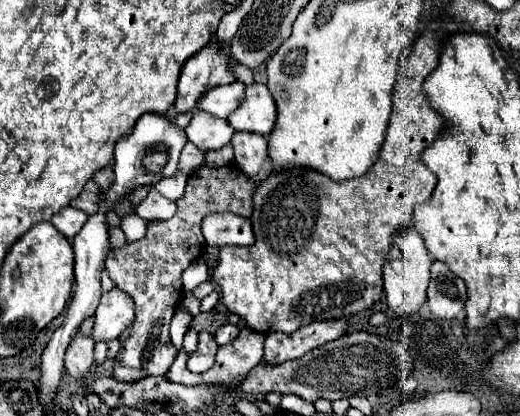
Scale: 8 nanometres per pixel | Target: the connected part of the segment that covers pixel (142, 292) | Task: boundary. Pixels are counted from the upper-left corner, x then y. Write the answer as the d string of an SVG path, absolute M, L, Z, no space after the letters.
M199 167L187 179L185 195L177 199L177 213L173 219L151 219L147 233L139 241L127 241L117 249L109 249L105 267L113 283L127 291L135 301L135 323L119 337L121 351L115 357L113 377L119 381L139 381L147 375L165 375L173 363L177 349L169 339L169 323L181 301L181 273L203 255L203 233L201 221L213 211L231 211L241 217L251 215L255 181L251 181L239 167Z

